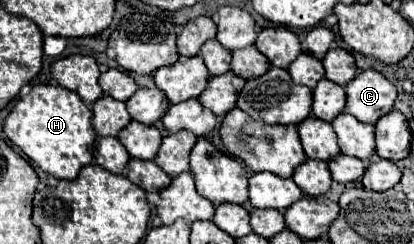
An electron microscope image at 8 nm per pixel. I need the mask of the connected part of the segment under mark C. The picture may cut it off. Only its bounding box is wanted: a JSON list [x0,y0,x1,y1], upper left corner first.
[346,69,396,125]

